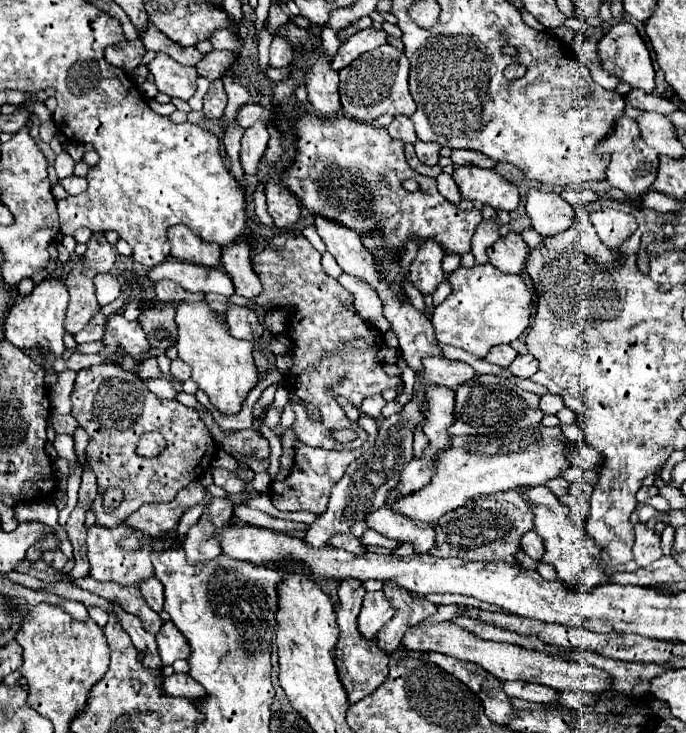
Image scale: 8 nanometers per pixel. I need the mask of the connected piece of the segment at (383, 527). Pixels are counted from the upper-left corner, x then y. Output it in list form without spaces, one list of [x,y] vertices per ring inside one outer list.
[[[388,492],[386,506],[372,512],[366,518],[366,524],[386,538],[392,538],[402,544],[412,544],[416,554],[430,554],[430,550],[436,546],[434,528],[430,524],[408,520],[408,518],[392,512],[390,506],[396,498],[398,498],[396,492]]]

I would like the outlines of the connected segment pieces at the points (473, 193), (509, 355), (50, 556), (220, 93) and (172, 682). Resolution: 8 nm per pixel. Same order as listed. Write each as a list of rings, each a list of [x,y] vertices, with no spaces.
[[[464,166],[456,168],[452,178],[464,200],[482,202],[486,206],[492,206],[494,210],[506,212],[512,212],[520,202],[518,188],[514,184],[508,184],[508,180],[498,176],[494,170]]]
[[[496,346],[496,348],[492,348],[492,350],[488,352],[486,360],[488,360],[490,364],[508,368],[516,356],[518,356],[518,354],[516,354],[516,350],[514,350],[512,346]]]
[[[58,550],[58,552],[44,552],[44,554],[42,554],[42,560],[44,560],[46,564],[50,564],[52,568],[62,570],[68,558],[66,558],[66,556],[64,556],[64,554]]]
[[[214,80],[210,82],[210,88],[204,96],[204,116],[206,118],[220,118],[222,112],[224,112],[224,106],[226,106],[226,92],[224,92],[224,86],[222,86],[222,80]]]
[[[172,674],[164,678],[164,688],[170,696],[186,696],[190,700],[198,700],[204,696],[204,688],[192,680],[188,674]]]

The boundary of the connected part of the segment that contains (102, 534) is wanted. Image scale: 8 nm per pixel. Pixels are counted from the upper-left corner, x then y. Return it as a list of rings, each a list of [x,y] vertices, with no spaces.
[[[98,524],[86,526],[86,546],[88,546],[88,560],[90,560],[90,576],[100,582],[116,582],[116,584],[136,584],[148,580],[154,576],[152,572],[152,560],[148,550],[148,540],[144,540],[144,548],[136,554],[128,554],[122,548],[118,548],[118,540],[128,532],[128,526],[116,526],[116,528],[100,528]]]

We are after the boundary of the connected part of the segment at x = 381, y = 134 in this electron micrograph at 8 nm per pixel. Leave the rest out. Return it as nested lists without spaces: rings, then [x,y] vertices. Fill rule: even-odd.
[[[304,114],[296,122],[296,134],[298,134],[298,154],[294,164],[282,174],[282,182],[302,200],[302,204],[312,214],[322,214],[326,218],[332,218],[358,234],[372,234],[374,230],[380,230],[380,236],[384,238],[384,244],[372,252],[374,256],[384,258],[386,250],[400,248],[404,250],[406,240],[416,236],[422,244],[426,238],[434,238],[444,252],[448,254],[464,254],[470,252],[470,238],[476,232],[476,226],[482,222],[482,214],[478,210],[462,212],[452,202],[442,198],[436,190],[436,180],[416,174],[406,158],[404,158],[404,142],[394,140],[388,136],[386,128],[378,128],[374,124],[356,122],[344,116],[336,116],[332,120],[320,118],[314,114]],[[404,180],[416,180],[420,190],[408,192],[402,182]]]

